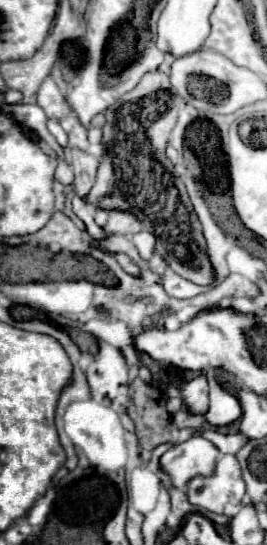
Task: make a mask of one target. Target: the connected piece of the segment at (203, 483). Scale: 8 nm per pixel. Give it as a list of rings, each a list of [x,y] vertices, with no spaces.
[[[234,454],[218,458],[214,474],[210,478],[192,478],[186,484],[186,496],[192,506],[222,514],[224,506],[232,498],[232,504],[240,504],[244,496],[244,478]]]

